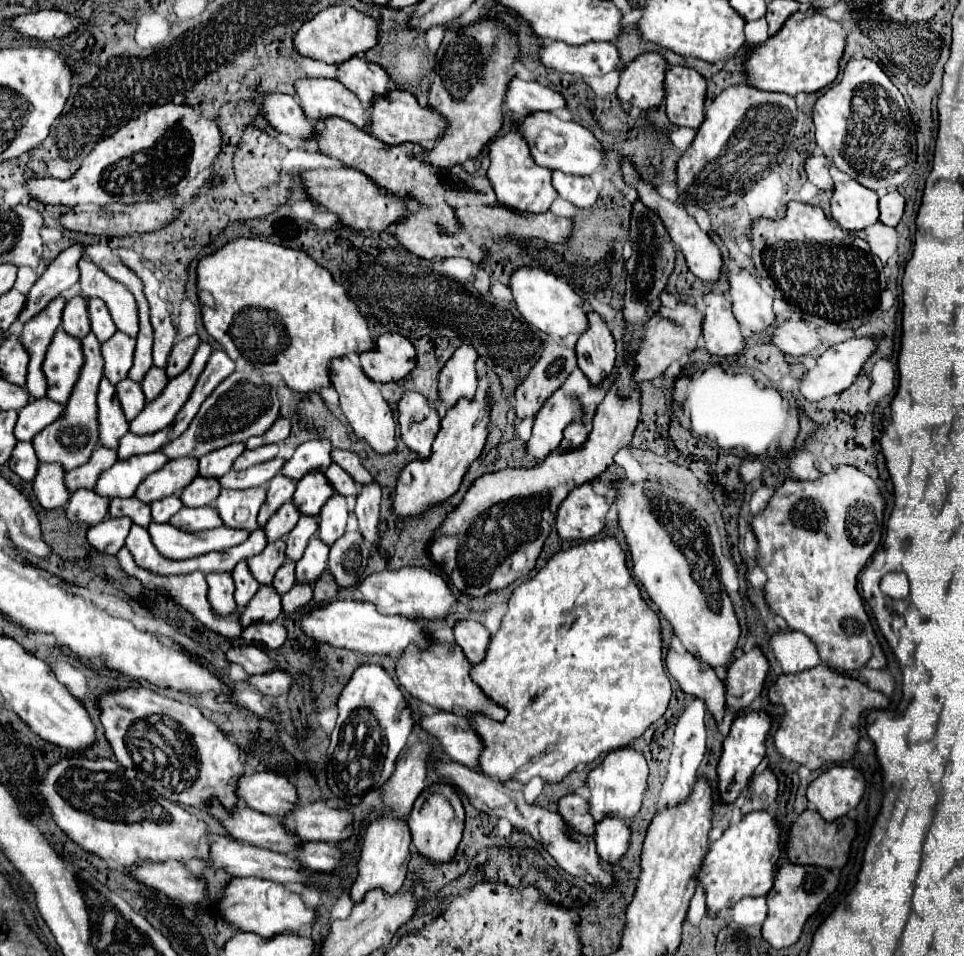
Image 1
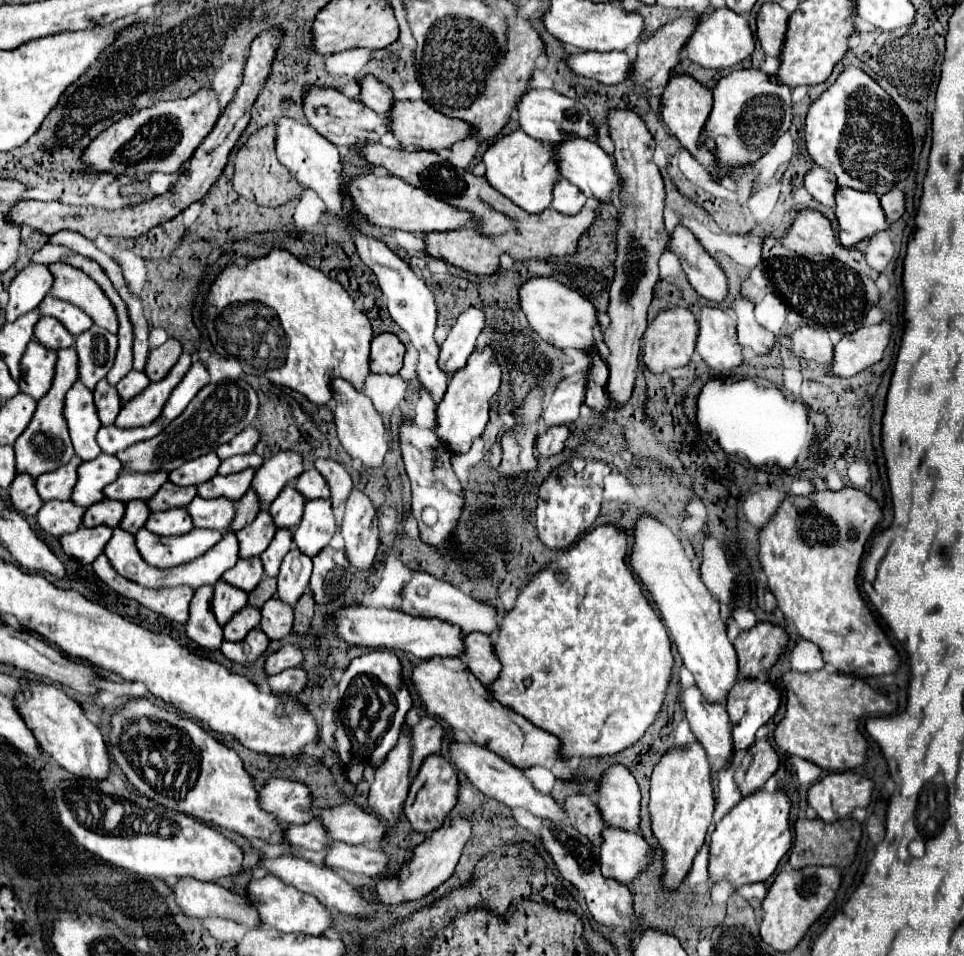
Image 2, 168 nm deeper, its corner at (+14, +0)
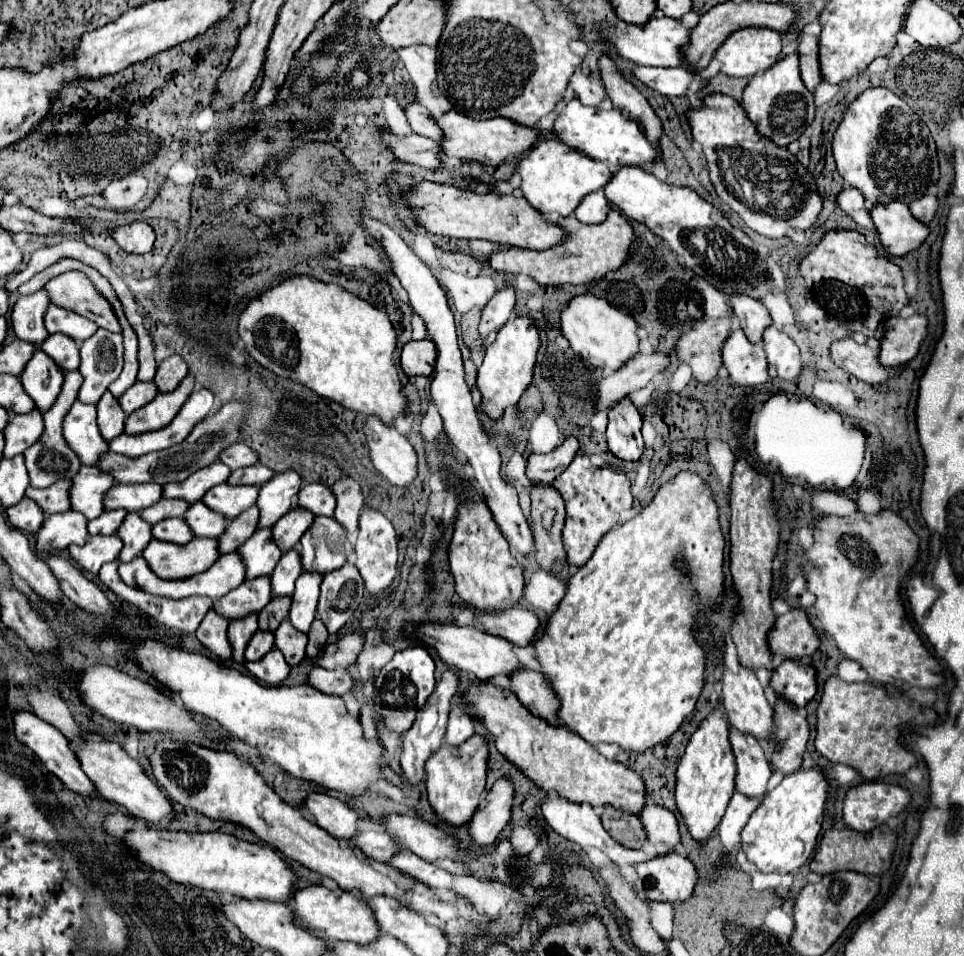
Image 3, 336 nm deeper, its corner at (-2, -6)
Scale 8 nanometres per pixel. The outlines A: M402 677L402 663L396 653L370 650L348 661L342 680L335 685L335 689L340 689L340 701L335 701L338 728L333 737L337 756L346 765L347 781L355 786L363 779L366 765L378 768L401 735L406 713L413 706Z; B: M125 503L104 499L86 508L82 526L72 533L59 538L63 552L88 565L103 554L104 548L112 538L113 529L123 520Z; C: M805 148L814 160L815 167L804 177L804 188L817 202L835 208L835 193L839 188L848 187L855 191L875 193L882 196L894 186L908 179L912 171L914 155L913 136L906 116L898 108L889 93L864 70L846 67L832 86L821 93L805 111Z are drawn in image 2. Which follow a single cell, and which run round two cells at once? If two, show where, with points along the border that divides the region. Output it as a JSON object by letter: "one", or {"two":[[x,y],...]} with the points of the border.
{"A":"one","B":{"two":[[82,526],[90,527],[106,524],[112,530]]},"C":{"two":[[815,166],[821,166],[829,171],[835,177],[839,187]]}}

